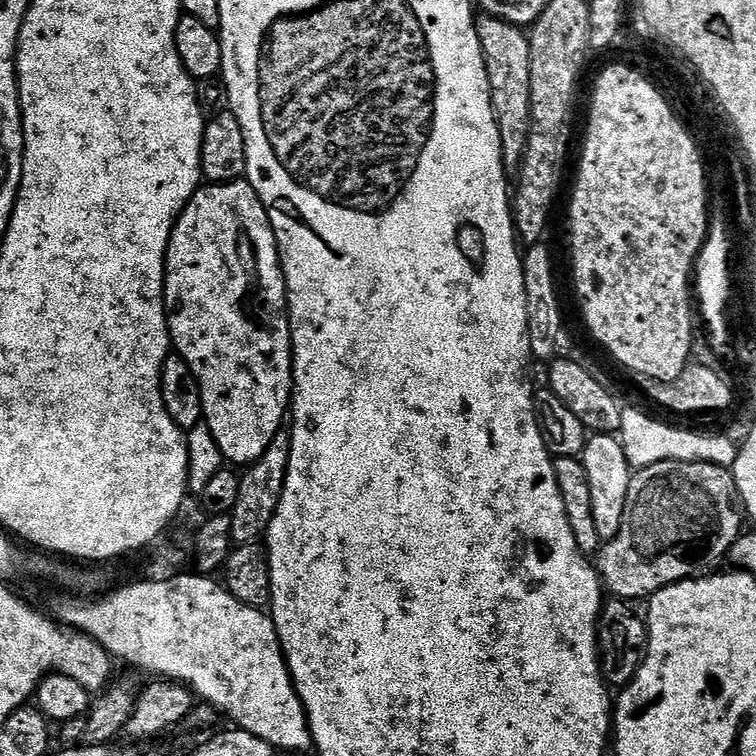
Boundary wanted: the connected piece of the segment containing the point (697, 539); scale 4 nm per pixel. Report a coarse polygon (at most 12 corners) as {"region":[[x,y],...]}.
{"region":[[727,467],[633,471],[594,567],[625,602],[727,557],[746,513]]}

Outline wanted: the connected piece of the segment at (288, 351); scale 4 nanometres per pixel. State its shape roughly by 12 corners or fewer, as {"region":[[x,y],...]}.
{"region":[[247,179],[172,225],[171,343],[221,457],[290,408],[292,330]]}

